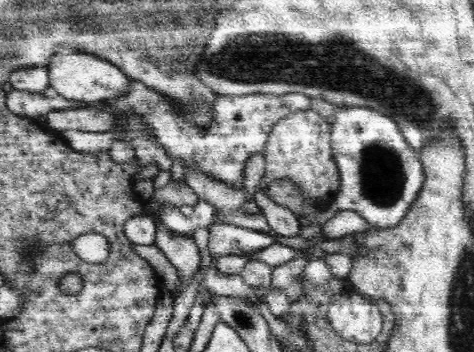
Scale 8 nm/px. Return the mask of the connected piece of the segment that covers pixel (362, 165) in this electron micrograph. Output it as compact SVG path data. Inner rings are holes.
M343 105L336 111L330 119L330 140L341 186L336 201L318 221L326 222L341 210L353 210L378 230L396 227L420 194L426 178L419 156L392 118L361 106Z

